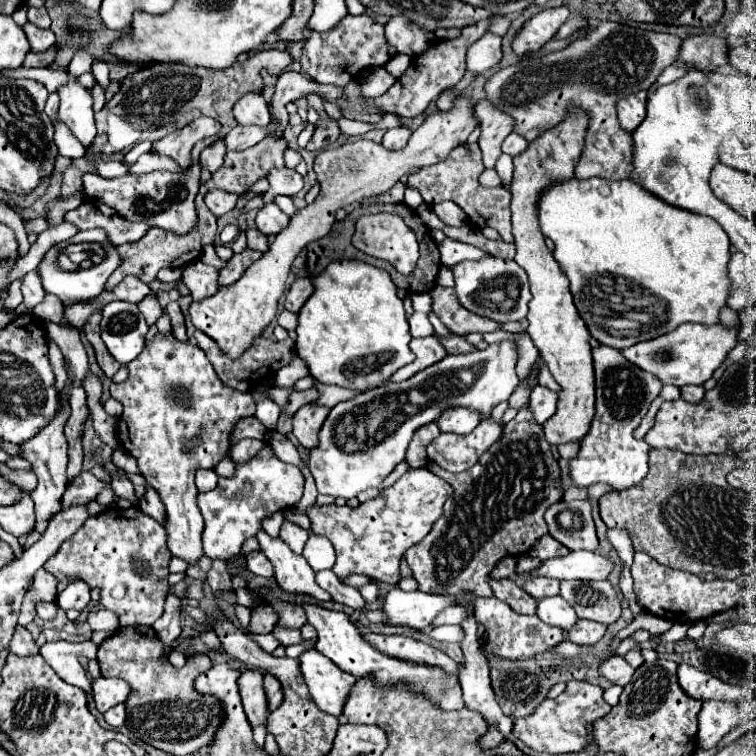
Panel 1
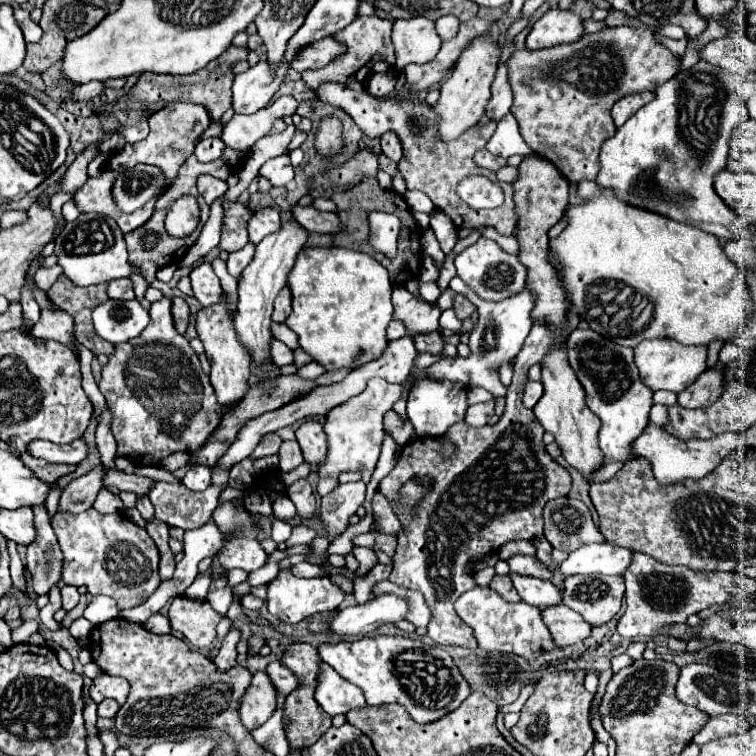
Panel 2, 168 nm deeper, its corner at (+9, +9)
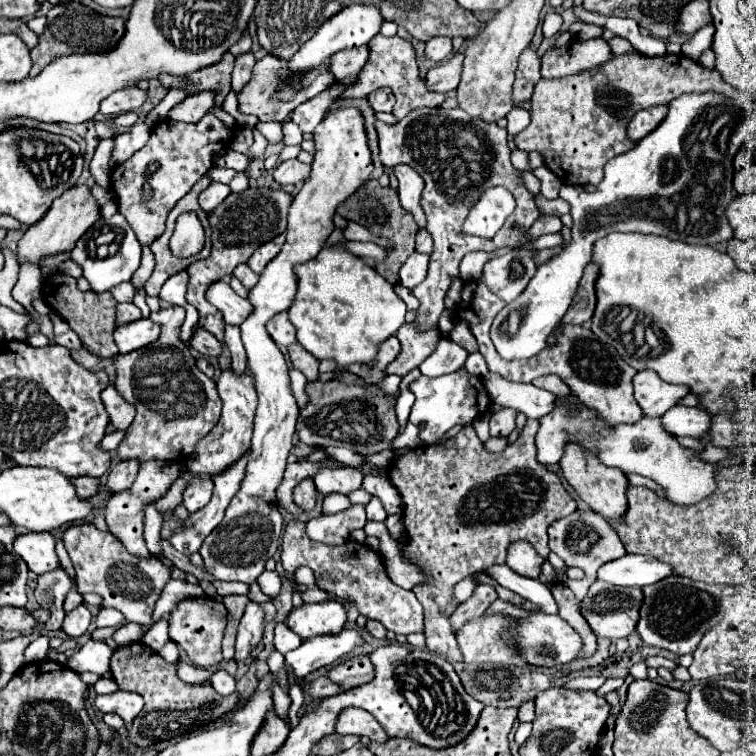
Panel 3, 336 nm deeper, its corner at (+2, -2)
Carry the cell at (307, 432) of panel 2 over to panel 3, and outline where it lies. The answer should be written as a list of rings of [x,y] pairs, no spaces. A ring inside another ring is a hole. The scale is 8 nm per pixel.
[[[321,468],[319,474],[315,476],[315,486],[323,496],[331,492],[349,494],[353,490],[359,490],[361,484],[363,484],[363,474],[355,468],[339,468],[339,470]]]

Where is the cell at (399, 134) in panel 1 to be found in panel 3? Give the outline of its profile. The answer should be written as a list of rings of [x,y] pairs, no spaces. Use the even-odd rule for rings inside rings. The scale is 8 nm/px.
[[[399,164],[393,168],[395,176],[399,180],[399,202],[401,208],[411,212],[415,216],[415,222],[419,224],[419,228],[425,228],[427,225],[427,218],[419,200],[421,200],[421,192],[423,192],[423,178],[409,166]]]

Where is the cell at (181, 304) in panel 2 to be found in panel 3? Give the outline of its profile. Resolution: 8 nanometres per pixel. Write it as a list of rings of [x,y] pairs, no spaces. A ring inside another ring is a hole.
[[[203,328],[195,330],[195,334],[191,338],[191,348],[195,348],[199,354],[203,354],[207,358],[219,358],[221,356],[221,342]]]

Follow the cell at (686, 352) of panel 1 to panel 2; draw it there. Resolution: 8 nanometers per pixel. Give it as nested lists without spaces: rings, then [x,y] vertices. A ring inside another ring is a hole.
[[[670,337],[648,339],[648,341],[642,341],[640,345],[634,347],[634,361],[636,361],[636,367],[640,371],[640,377],[644,379],[644,383],[652,391],[668,389],[668,391],[680,393],[682,389],[692,385],[700,373],[704,373],[708,369],[706,367],[706,357],[708,357],[708,347],[706,345],[698,345],[698,347],[680,345],[680,343],[672,341]]]

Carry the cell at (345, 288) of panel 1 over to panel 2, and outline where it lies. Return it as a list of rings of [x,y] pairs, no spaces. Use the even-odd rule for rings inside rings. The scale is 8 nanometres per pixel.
[[[308,247],[298,253],[298,259],[288,277],[288,285],[292,289],[292,313],[284,323],[298,335],[300,347],[326,371],[366,365],[378,359],[386,349],[386,329],[394,313],[392,283],[388,271],[376,259],[342,247]]]

